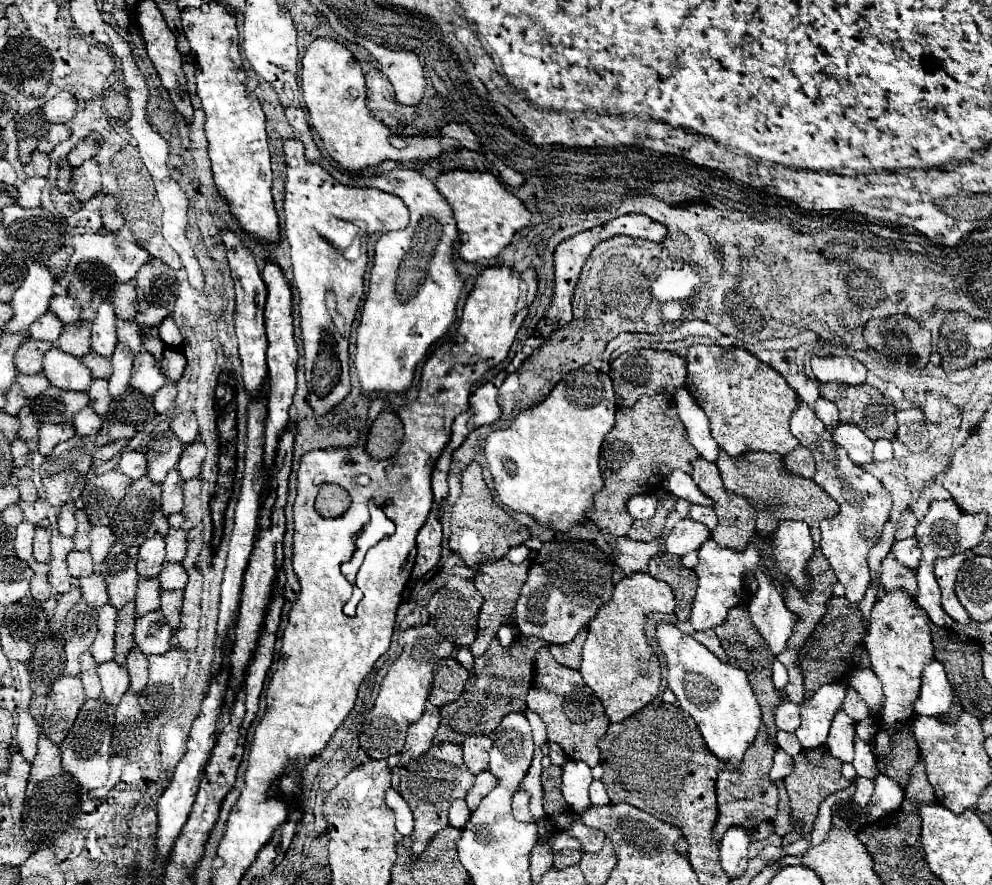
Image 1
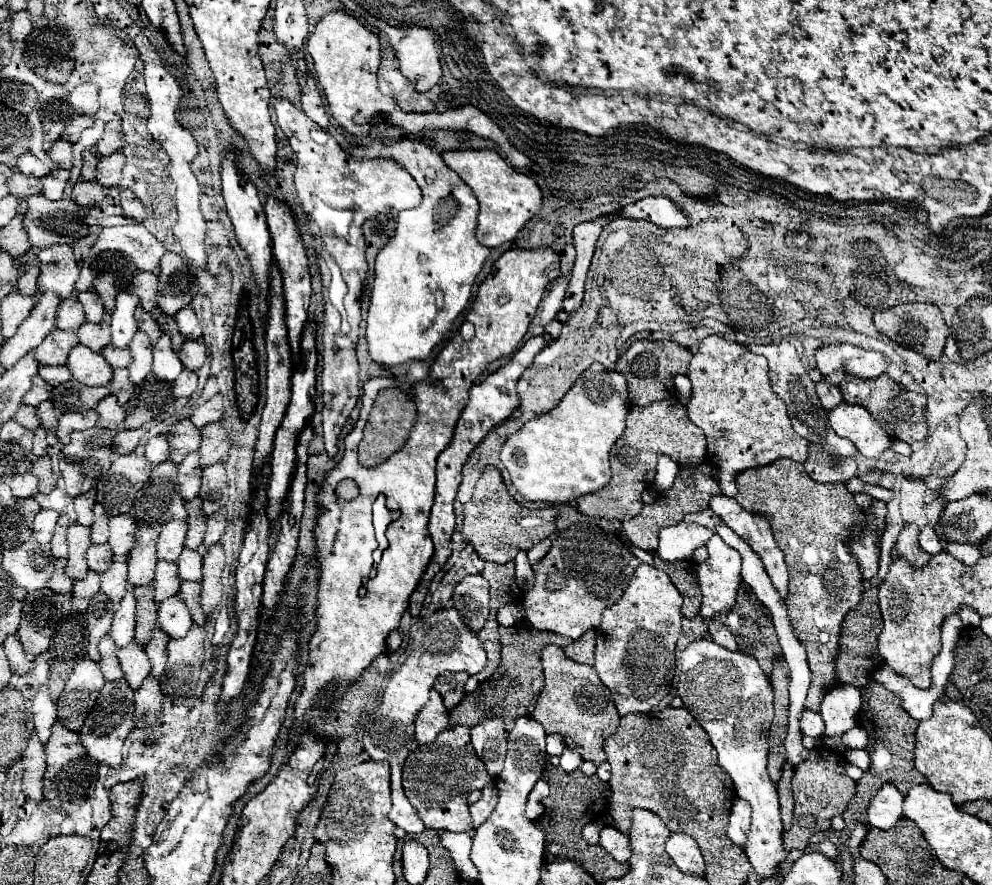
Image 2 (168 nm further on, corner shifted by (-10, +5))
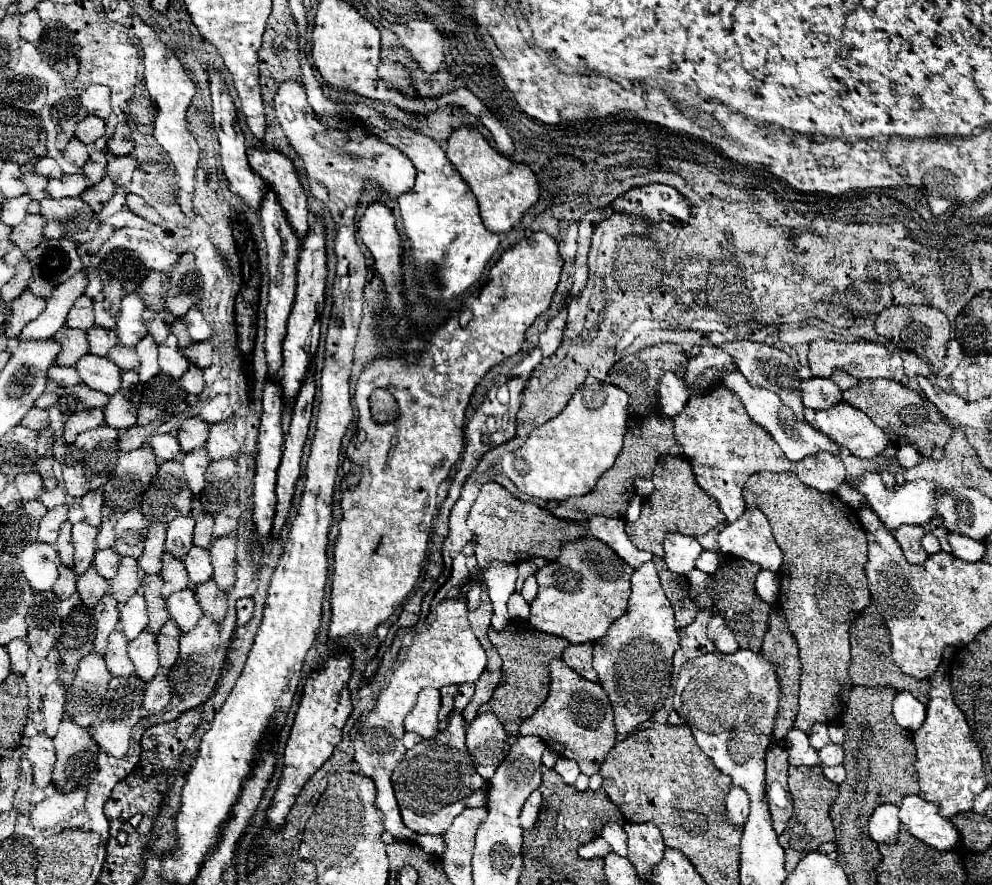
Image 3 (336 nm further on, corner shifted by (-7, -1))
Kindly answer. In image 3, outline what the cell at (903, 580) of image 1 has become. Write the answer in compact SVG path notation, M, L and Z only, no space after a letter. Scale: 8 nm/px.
M901 526L893 530L893 536L899 542L907 562L923 564L927 560L927 552L921 548L921 538L925 536L925 530L921 526Z

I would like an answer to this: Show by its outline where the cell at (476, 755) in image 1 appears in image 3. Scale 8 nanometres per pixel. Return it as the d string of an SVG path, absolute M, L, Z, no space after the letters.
M479 714L467 726L467 748L477 772L489 780L509 752L507 734L495 714Z

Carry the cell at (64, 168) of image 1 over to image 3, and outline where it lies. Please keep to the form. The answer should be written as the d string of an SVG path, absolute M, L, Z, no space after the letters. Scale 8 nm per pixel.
M93 150L91 156L89 156L89 160L87 160L87 164L83 166L83 174L85 174L93 184L97 184L97 182L105 176L105 166L107 166L107 156L105 156L105 152Z

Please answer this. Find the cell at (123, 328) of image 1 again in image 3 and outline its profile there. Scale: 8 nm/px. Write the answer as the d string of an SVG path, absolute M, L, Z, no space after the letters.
M159 318L149 320L149 322L147 322L147 330L149 330L149 334L155 338L157 344L163 344L165 338L167 338L167 334L169 334L169 326L167 326L163 320L159 320Z

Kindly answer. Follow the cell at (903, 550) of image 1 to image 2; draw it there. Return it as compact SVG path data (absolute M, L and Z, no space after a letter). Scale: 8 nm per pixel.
M926 526L922 532L920 532L920 546L928 552L928 554L938 554L940 550L944 550L944 544L938 540L936 532L932 526Z

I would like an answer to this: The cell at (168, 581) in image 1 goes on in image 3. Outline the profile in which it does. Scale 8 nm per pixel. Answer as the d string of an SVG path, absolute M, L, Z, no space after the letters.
M193 546L193 548L189 550L189 554L183 556L183 564L185 564L187 574L189 574L189 580L191 580L193 584L207 582L207 580L213 576L209 550L201 550L201 548Z

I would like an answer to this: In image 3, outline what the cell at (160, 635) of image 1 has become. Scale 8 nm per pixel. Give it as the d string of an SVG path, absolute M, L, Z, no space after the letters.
M193 590L175 592L165 602L167 602L169 618L177 622L177 626L183 634L191 632L195 628L197 620L203 616L203 612L201 612L195 596L193 596Z

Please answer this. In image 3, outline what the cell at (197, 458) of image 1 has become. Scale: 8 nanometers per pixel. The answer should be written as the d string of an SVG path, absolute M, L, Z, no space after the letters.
M225 420L219 424L213 424L209 428L209 438L205 444L205 450L211 460L223 460L223 458L233 458L239 452L239 444L233 438L235 426L233 420Z

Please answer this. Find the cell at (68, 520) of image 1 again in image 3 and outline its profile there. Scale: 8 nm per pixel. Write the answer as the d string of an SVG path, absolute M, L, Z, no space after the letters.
M99 490L89 492L81 498L81 508L85 510L85 522L91 526L101 524L101 506L103 506L103 494Z

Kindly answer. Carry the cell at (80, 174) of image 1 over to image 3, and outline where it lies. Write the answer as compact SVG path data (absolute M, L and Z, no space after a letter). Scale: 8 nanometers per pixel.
M115 156L107 164L107 176L113 180L115 186L129 186L131 174L137 168L137 160L131 156Z

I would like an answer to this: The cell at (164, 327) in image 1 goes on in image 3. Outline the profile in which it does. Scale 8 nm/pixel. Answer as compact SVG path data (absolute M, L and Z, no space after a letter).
M191 308L185 316L183 316L183 322L187 324L189 328L189 336L195 340L195 342L203 342L211 336L211 326L205 322L203 314L199 312L199 308Z

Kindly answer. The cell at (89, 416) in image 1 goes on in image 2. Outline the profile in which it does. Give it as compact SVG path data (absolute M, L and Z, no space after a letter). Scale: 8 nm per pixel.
M114 394L106 396L104 400L100 400L96 404L96 412L100 414L98 426L100 428L114 428L114 430L122 430L124 428L124 418L126 418L126 410L118 404L118 398Z

